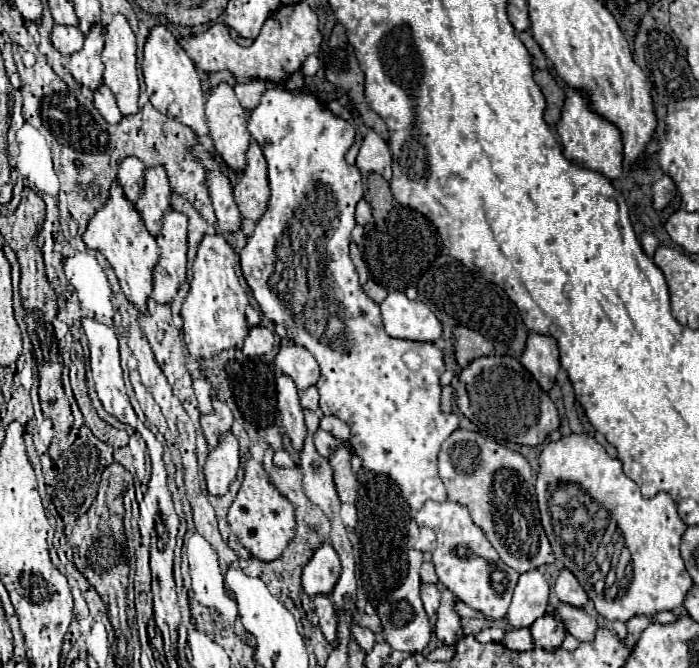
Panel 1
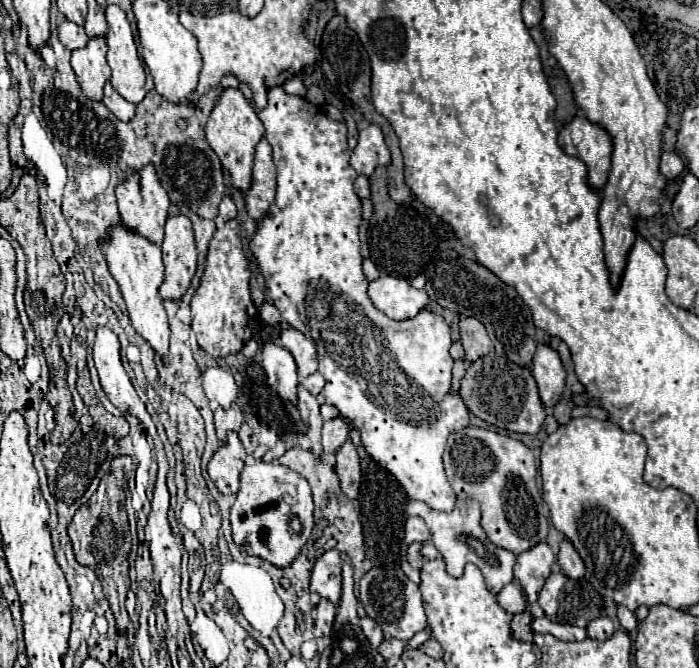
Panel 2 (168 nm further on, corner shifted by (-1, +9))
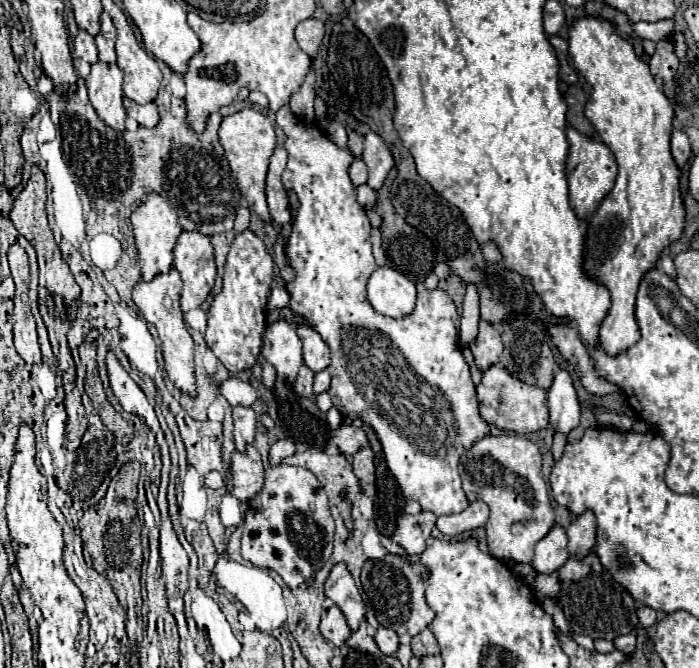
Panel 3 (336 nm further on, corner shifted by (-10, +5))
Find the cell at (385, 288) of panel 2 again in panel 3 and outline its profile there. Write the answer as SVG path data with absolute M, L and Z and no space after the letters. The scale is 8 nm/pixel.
M382 266L368 280L368 300L372 308L390 318L404 318L416 306L416 284L404 274Z

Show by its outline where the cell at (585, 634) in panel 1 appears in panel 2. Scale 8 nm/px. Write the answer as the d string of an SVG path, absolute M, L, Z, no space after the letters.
M601 616L587 626L587 634L589 638L595 638L595 640L607 640L615 634L615 626L607 616Z

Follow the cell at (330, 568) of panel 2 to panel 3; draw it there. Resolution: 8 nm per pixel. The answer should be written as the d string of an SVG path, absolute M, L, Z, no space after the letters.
M344 562L334 564L334 568L332 568L332 572L326 580L326 586L324 586L324 594L330 600L334 600L334 604L344 612L344 616L348 620L348 626L352 630L356 630L360 620L364 618L366 610L364 610L362 596L360 596L356 584L354 584L354 578L348 572Z

